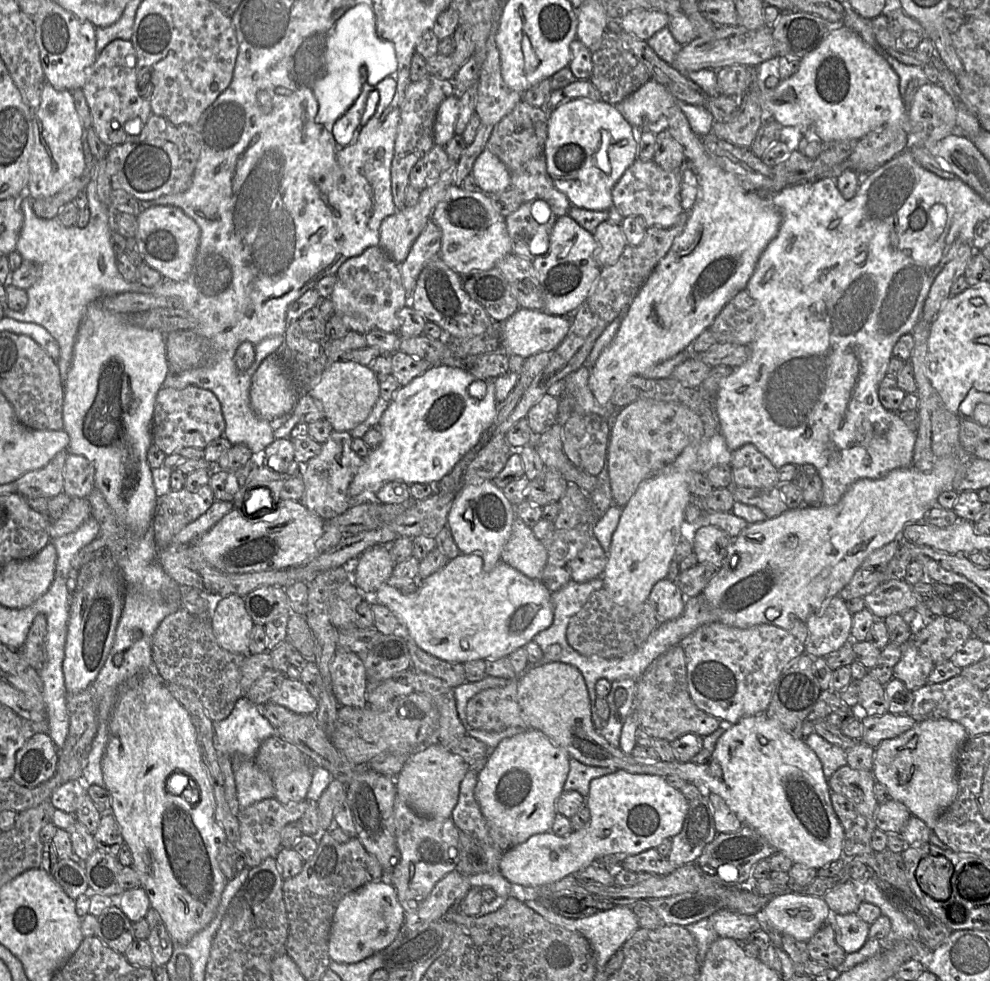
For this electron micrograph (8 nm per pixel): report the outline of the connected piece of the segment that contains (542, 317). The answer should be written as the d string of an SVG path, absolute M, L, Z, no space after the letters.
M519 307L501 325L500 347L508 356L526 359L539 352L553 352L566 337L570 328L569 316L554 316L544 310Z

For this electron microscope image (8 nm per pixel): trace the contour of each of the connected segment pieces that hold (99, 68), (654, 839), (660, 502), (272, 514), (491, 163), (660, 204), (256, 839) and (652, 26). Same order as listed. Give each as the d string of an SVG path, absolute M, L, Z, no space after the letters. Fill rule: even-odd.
M114 40L98 55L83 87L89 106L92 127L108 147L136 138L152 114L148 100L142 98L137 86L137 55L130 40Z
M619 769L590 782L586 805L590 822L585 828L567 836L550 831L532 835L504 852L498 871L513 885L539 887L576 874L604 859L622 858L656 848L682 830L689 801L660 775Z
M718 432L690 444L671 464L641 482L622 508L601 576L603 587L616 604L637 607L647 601L655 583L667 578L669 565L681 541L685 509L693 498L689 488L690 475L706 474L718 464L730 465L731 454L723 434Z
M280 499L261 515L248 516L233 509L196 544L208 563L227 573L282 570L310 562L318 555L315 545L324 533L324 523L302 502Z
M486 148L475 160L471 173L479 189L486 194L501 193L511 186L508 168Z
M636 159L612 189L613 207L624 217L642 217L647 227L655 226L666 228L673 226L684 212L680 201L681 172L682 170L664 170L653 160L643 162Z
M275 797L256 802L239 811L239 839L235 846L242 852L248 868L254 868L266 858L276 857L281 849L281 831L291 822L298 822L303 816L308 801L282 804Z
M638 9L629 12L620 20L620 26L627 33L640 40L648 40L655 33L668 26L669 16L665 12Z

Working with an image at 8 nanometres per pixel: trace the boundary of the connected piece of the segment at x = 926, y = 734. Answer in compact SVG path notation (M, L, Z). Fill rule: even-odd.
M949 719L916 722L910 730L883 740L875 748L874 778L887 788L890 799L903 803L911 815L921 819L932 830L957 795L957 756L968 738L965 727Z

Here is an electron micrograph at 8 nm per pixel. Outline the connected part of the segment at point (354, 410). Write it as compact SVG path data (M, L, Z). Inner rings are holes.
M336 361L331 363L321 374L319 381L307 392L311 397L321 401L324 418L327 419L333 430L349 432L362 423L372 411L379 394L379 381L373 371L365 365L354 361Z

